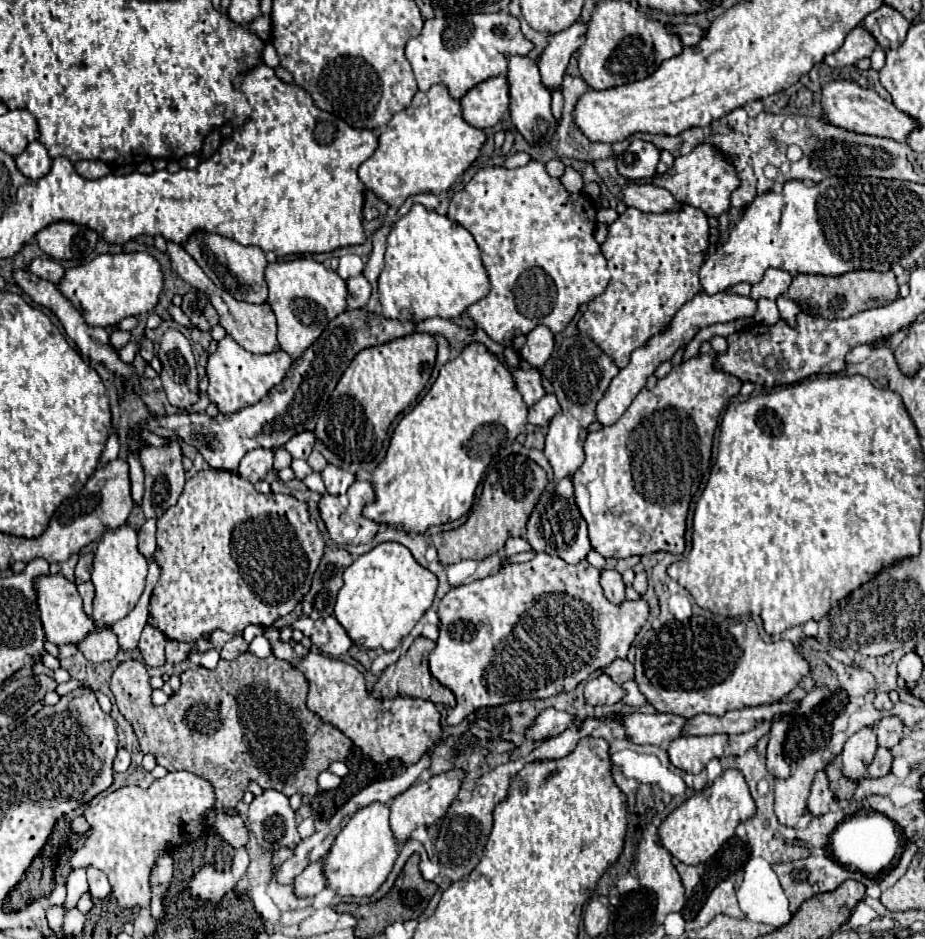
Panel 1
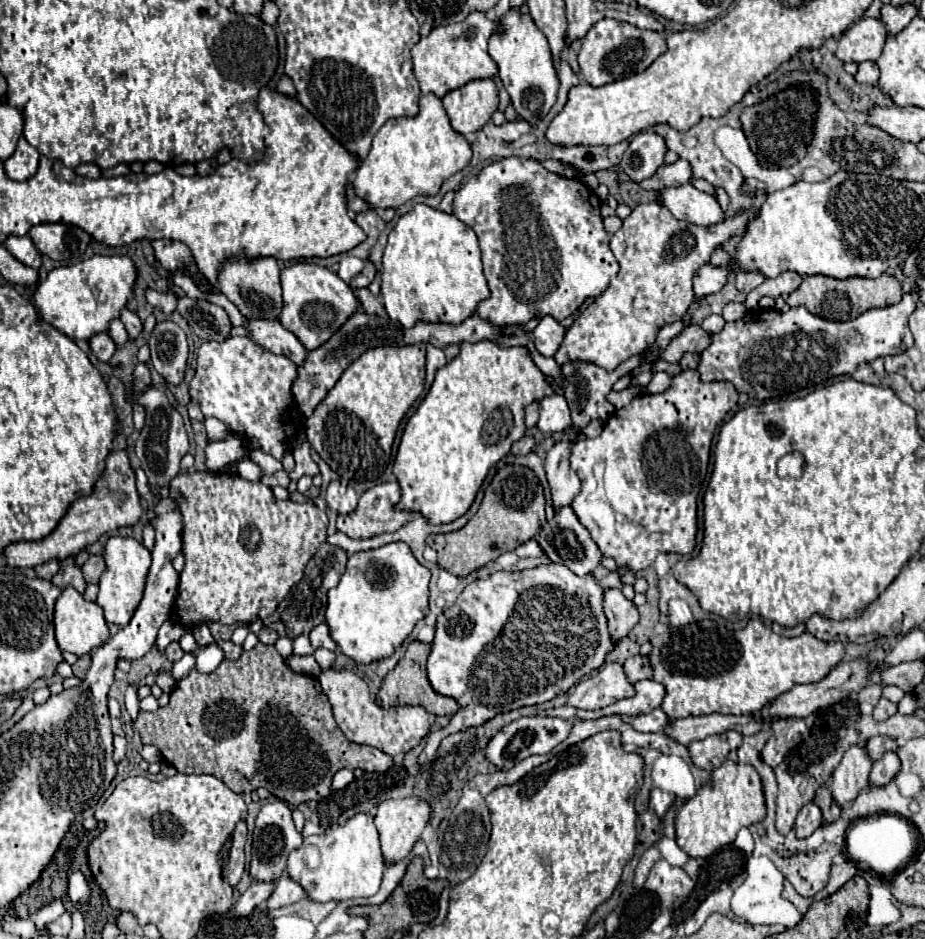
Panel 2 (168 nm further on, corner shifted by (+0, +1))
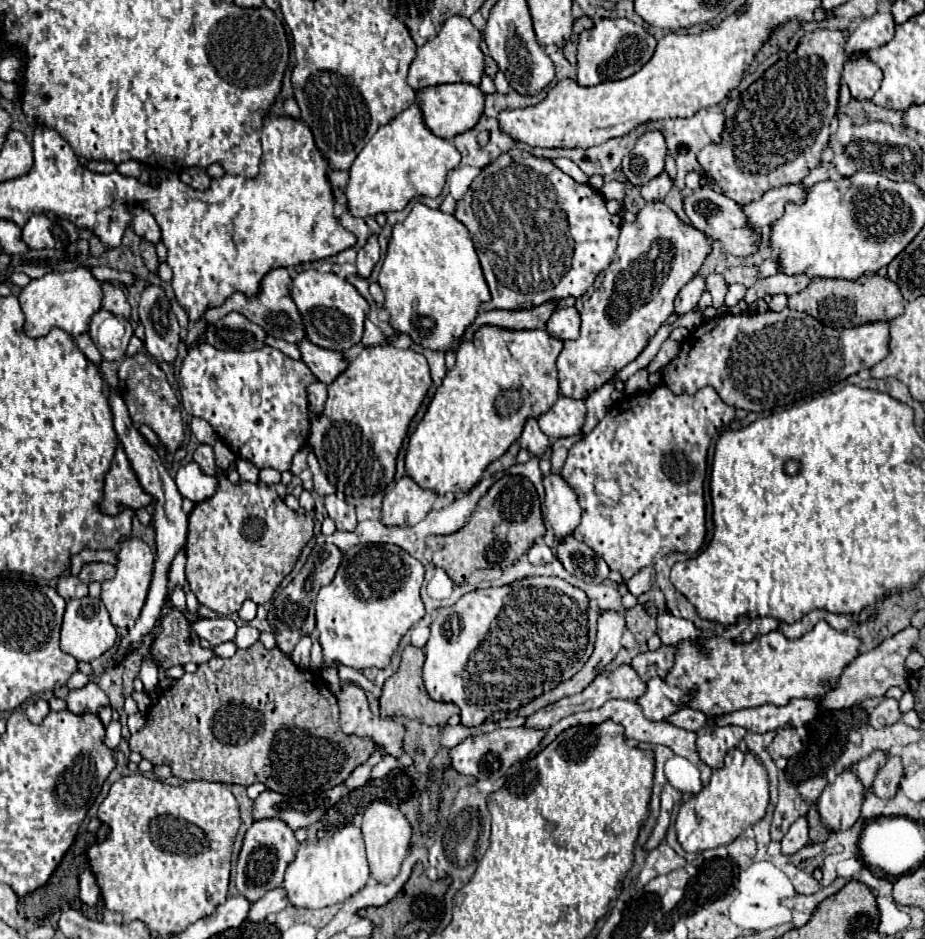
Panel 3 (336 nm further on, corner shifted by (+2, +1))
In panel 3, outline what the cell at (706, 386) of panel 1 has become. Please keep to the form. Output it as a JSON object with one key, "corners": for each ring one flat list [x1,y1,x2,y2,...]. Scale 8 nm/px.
{"corners":[[660,385,656,387,654,391,648,391,648,393,642,393,642,395,634,395,634,397,624,397,620,401,616,401,610,411,606,413,606,417,594,427,594,431,586,437,582,437,580,441,576,441,570,449,568,449,568,459,562,467,562,477,576,489,578,493,578,501,580,501,580,507,582,507,582,521,580,525,574,529,574,537,582,543,586,543,588,547,592,547,606,563,610,569,614,571,620,571,624,581,628,581,632,575,636,575,640,569,644,567,650,567,654,565,660,557,668,555,668,553,674,553,674,551,680,551,680,553,696,553,700,549,700,545,704,543,704,537,706,537,706,503,704,503,704,477,706,477,706,453,708,453,708,447,710,447,710,441,712,437,726,429,728,423,734,419,734,407,732,405,726,405,720,395,716,393,716,389,712,387,704,387,700,389,698,393,694,395,688,395,688,393,680,393,680,395,674,395,668,387]]}

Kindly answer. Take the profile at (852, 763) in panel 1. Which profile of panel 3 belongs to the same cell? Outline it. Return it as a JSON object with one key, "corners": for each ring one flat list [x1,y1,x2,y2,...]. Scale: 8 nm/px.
{"corners":[[846,767,838,773,836,781,830,783,820,799,818,811,822,815,822,823,830,831,848,829,860,817,860,807,864,801,864,785,856,775,854,767]]}

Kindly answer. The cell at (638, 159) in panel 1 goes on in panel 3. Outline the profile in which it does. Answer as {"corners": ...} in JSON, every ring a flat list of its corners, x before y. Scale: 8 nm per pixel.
{"corners":[[660,131,644,133,636,147,622,159,622,171,632,185,644,185,664,171,666,143]]}

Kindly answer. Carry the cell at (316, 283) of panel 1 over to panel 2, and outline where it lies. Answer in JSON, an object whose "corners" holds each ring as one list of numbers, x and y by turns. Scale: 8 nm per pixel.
{"corners":[[294,263,282,269,280,281,284,291,280,323,292,331,310,351,326,343,358,309,358,297,354,289,326,267,314,263]]}

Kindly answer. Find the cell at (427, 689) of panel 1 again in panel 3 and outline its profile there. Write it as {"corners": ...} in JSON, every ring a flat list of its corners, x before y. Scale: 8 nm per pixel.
{"corners":[[408,645,402,651,402,661,398,671,386,679,384,687,382,687,382,695,380,695,380,713,388,715,388,717,408,717,408,719,418,719,426,725,444,725,452,715,458,715,460,709,458,705,452,703,440,703,440,701,432,701,424,689,422,683,422,665,424,665,424,651,420,647]]}

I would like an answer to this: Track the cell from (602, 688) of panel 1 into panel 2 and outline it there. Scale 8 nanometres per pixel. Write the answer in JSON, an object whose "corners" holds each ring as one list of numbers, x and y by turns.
{"corners":[[606,663,598,669,598,675,578,683,568,697,568,705,576,709,602,709,618,699,634,697,634,693,634,685,626,679,622,665]]}

